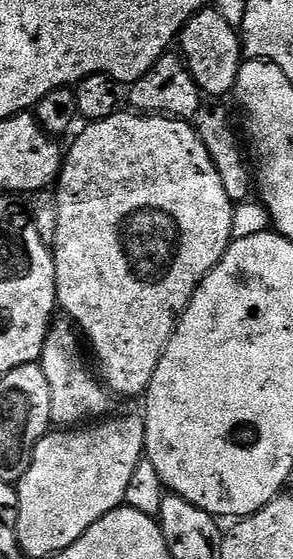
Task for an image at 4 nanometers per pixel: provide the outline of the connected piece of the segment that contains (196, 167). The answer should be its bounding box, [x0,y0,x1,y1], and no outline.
[52,110,235,397]

